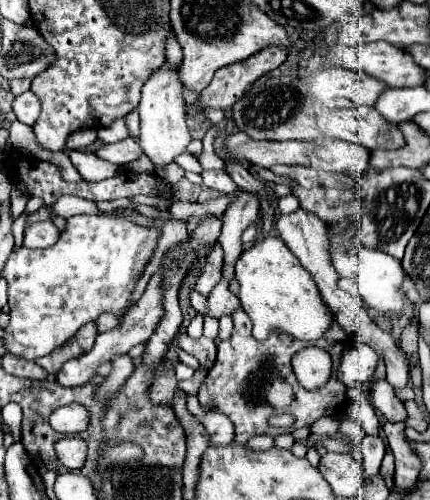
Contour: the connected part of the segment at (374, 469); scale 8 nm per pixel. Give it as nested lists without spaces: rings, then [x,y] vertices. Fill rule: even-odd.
[[[365,435],[363,441],[359,443],[359,449],[361,449],[363,455],[365,455],[363,469],[365,469],[365,481],[369,481],[373,475],[379,473],[379,467],[381,467],[383,455],[385,455],[385,445],[383,445],[381,437]]]

